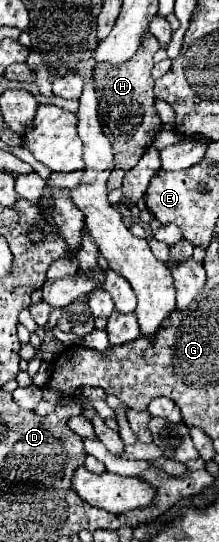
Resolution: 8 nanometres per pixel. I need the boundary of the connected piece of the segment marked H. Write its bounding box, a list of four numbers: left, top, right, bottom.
[96,34,162,190]

